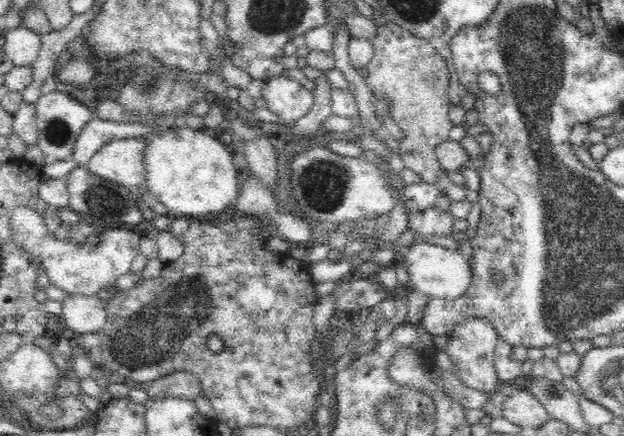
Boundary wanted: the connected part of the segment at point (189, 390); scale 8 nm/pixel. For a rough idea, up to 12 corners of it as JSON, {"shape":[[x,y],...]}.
{"shape":[[175,371],[150,383],[148,399],[163,395],[194,399],[202,393],[188,371]]}

